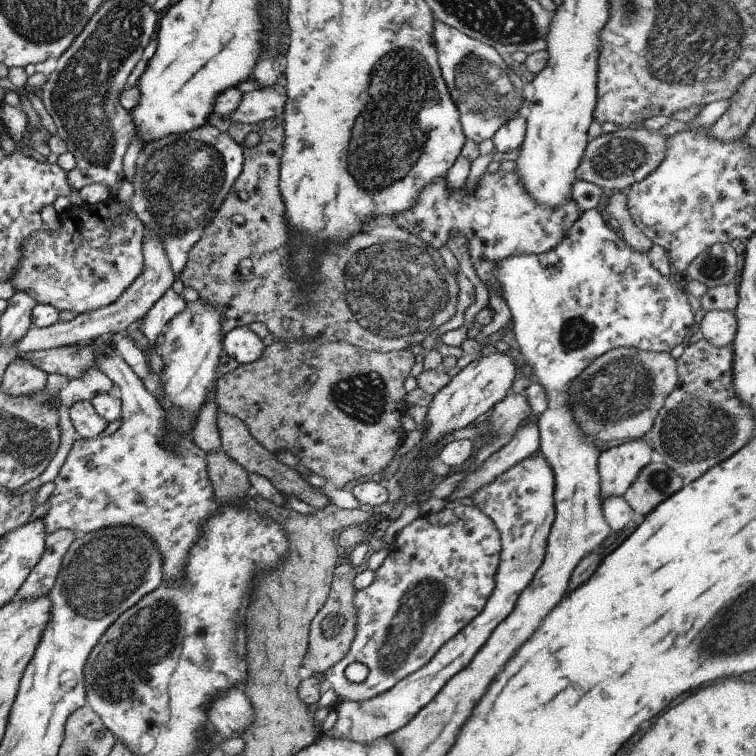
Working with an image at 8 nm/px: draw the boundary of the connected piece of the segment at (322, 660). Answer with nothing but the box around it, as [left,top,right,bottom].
[302,561,358,677]

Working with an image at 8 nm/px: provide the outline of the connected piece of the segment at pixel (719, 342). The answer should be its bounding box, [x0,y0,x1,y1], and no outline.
[697,311,736,348]

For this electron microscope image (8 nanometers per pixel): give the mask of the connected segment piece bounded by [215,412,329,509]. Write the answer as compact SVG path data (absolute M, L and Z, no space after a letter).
M217 412L215 420L217 420L216 425L220 438L220 448L223 454L225 454L229 460L233 460L237 466L241 466L247 473L255 473L263 476L263 478L269 480L275 490L283 493L284 496L295 496L295 498L298 498L301 502L305 502L305 504L309 504L309 506L312 506L314 509L323 508L323 506L329 504L329 500L327 500L325 494L321 494L319 490L315 490L315 487L305 482L305 480L301 478L302 476L295 470L292 470L291 467L277 461L275 454L267 452L267 450L249 434L247 427L237 417L223 412Z

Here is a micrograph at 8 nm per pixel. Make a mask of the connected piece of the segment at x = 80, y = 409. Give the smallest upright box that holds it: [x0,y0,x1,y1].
[67,401,107,439]

